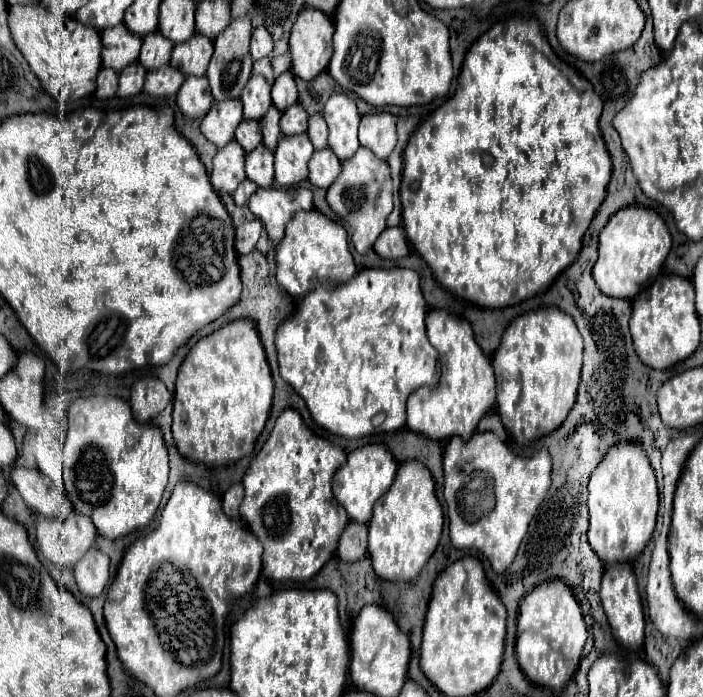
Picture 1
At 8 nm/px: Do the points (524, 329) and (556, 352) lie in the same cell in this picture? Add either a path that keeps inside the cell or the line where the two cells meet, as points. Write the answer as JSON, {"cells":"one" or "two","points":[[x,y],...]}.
{"cells":"one","points":[[542,340]]}

